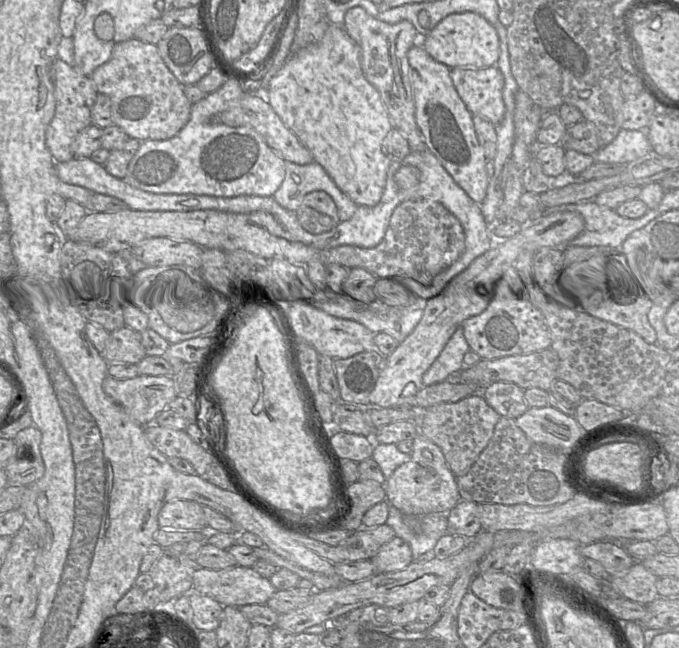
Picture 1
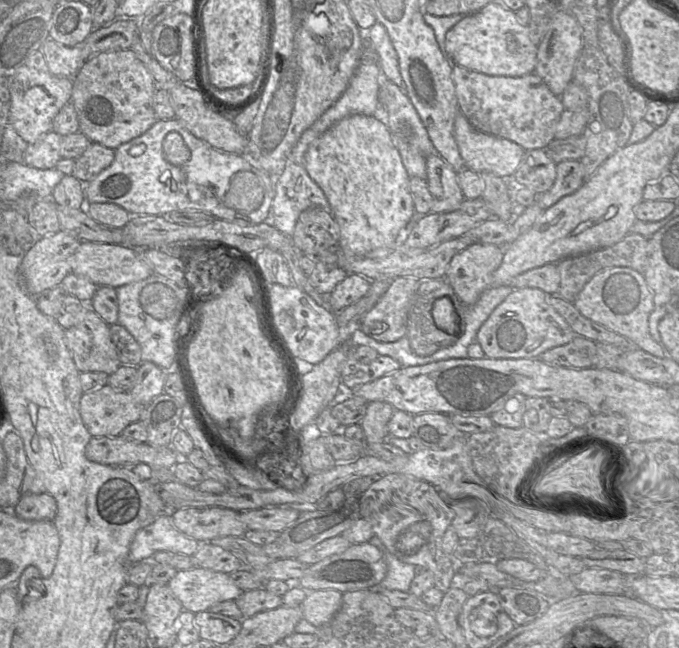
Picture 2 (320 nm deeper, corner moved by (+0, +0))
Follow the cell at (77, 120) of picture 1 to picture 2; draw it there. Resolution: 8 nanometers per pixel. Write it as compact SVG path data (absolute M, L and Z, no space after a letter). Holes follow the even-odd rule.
M36 50L10 79L9 123L28 144L52 131L53 121L62 107L71 101L73 79L52 75L41 50Z

